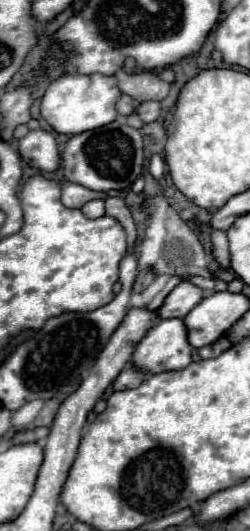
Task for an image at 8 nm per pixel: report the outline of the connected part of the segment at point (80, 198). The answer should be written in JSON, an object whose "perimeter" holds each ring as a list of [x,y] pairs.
{"perimeter":[[[76,183],[62,185],[62,203],[68,209],[82,209],[84,203],[88,203],[92,199],[104,199],[104,197],[106,197],[106,193],[96,193],[96,191],[82,187],[82,185],[76,185]]]}

